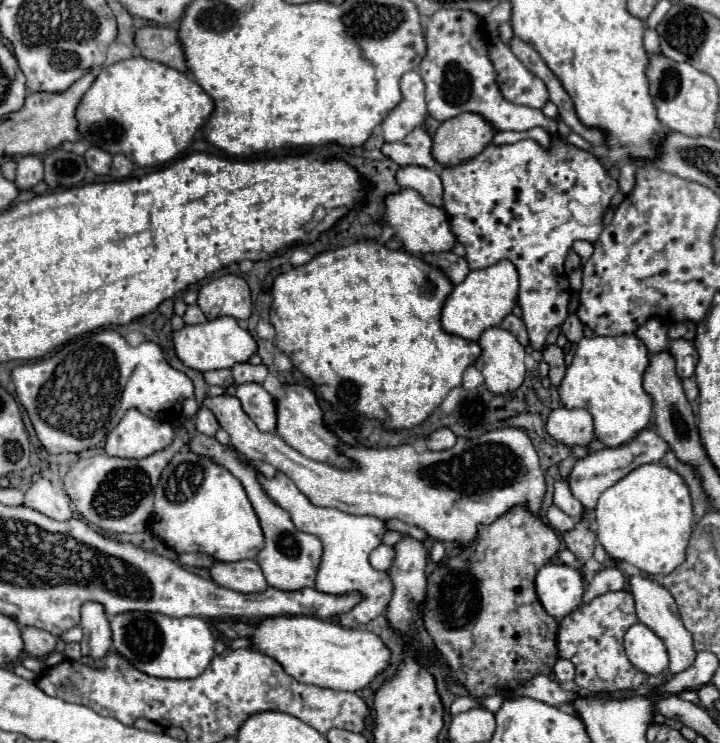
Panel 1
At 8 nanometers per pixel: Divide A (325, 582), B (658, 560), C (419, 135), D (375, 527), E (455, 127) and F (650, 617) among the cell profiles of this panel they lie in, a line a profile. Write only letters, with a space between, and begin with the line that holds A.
A D
B
C
E
F

